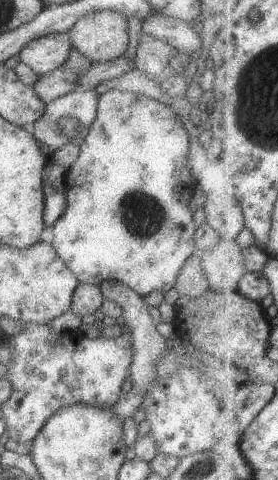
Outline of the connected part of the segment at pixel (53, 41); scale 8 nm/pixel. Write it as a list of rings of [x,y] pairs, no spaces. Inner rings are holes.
[[[59,32],[29,41],[18,55],[23,65],[39,77],[62,67],[71,49],[67,33]]]

